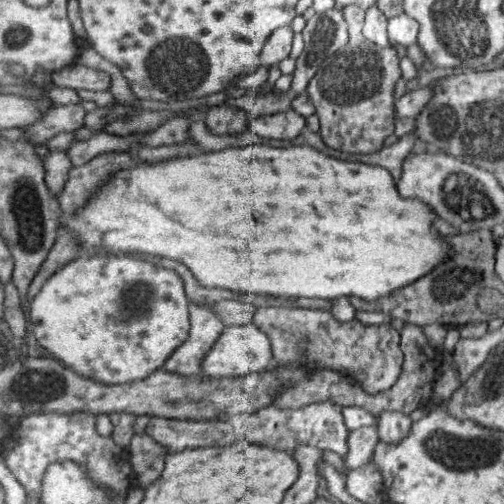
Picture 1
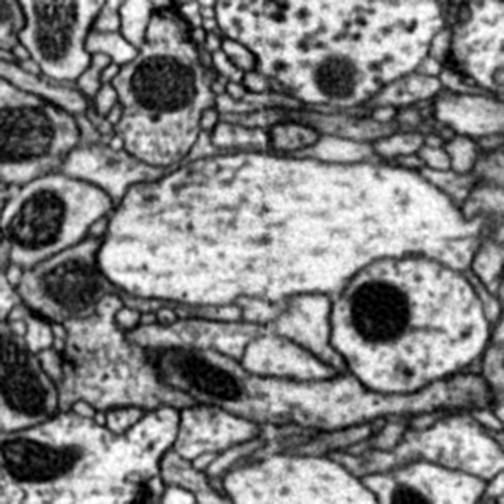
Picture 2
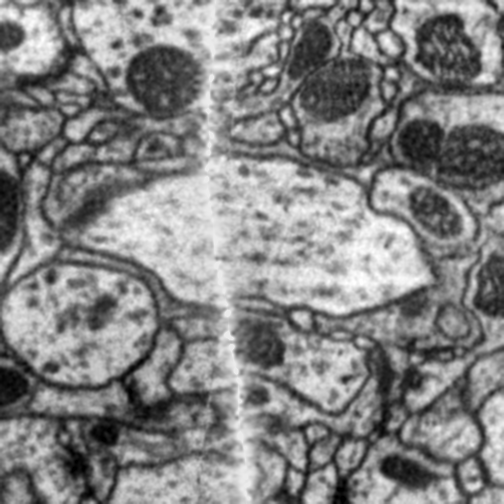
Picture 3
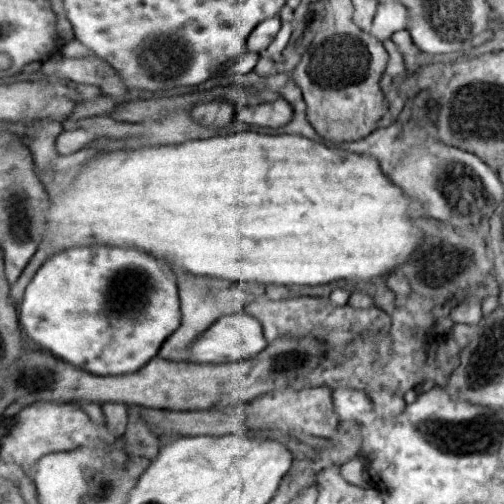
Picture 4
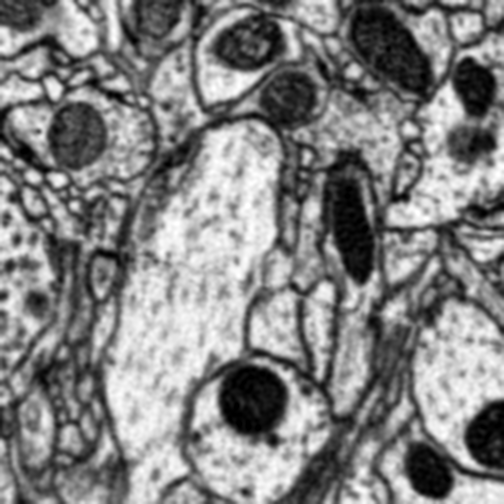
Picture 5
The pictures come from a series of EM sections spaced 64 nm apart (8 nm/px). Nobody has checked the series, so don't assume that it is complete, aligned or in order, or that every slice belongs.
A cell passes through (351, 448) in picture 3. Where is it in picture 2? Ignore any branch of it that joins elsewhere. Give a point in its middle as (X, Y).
(118, 421)

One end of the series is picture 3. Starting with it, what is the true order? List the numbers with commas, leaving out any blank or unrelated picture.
3, 1, 4, 2, 5

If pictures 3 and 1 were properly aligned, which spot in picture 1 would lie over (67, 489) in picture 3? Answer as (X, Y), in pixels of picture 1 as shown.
(114, 482)

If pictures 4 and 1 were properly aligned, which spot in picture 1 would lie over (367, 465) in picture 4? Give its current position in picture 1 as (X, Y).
(373, 479)

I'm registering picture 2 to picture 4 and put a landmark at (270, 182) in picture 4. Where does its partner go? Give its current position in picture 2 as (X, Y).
(235, 203)

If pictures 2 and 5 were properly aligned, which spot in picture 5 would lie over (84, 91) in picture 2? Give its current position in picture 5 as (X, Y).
(102, 61)

